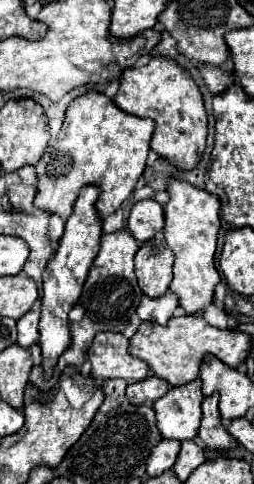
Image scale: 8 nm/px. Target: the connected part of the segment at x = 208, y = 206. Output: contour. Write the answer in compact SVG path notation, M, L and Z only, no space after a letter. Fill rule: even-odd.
M171 177L167 183L167 193L169 193L169 201L165 205L165 241L171 247L175 261L173 261L173 281L171 281L171 291L179 297L179 305L189 313L199 313L203 311L211 301L213 301L213 287L219 283L219 273L215 269L215 245L217 245L217 229L219 229L219 209L221 203L217 199L217 195L211 195L203 189L197 189L195 185Z

